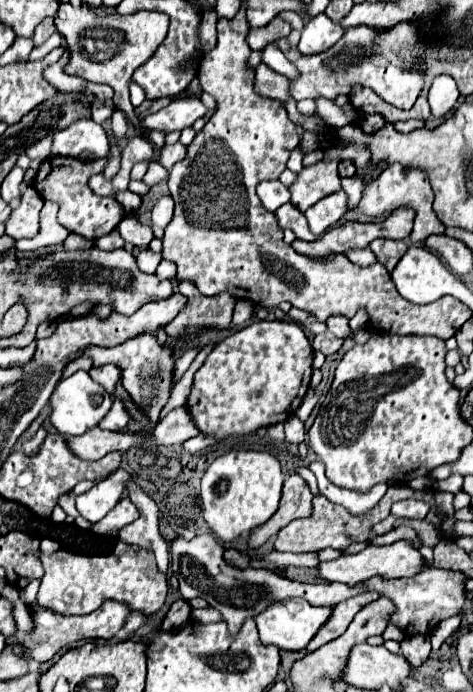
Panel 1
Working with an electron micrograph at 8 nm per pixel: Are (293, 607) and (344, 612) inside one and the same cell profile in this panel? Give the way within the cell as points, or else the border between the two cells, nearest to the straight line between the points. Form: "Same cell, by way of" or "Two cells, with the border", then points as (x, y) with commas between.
Two cells, with the border (304, 650), (317, 635), (320, 627), (323, 627), (324, 623), (327, 623), (328, 619), (331, 618), (334, 607)

